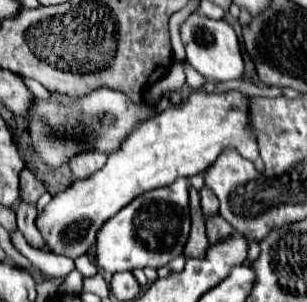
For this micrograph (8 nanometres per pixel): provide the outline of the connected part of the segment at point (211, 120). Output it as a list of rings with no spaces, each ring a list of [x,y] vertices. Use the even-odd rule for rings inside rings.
[[[194,91],[188,101],[152,115],[148,123],[142,123],[124,141],[124,147],[116,155],[108,157],[108,163],[98,175],[92,175],[92,179],[76,179],[64,193],[56,195],[36,219],[36,225],[52,251],[72,259],[84,255],[94,245],[102,223],[114,217],[132,199],[146,191],[166,187],[178,177],[192,177],[206,171],[206,167],[210,167],[226,149],[234,149],[244,159],[256,163],[260,155],[252,131],[248,99],[250,97],[240,91]]]

